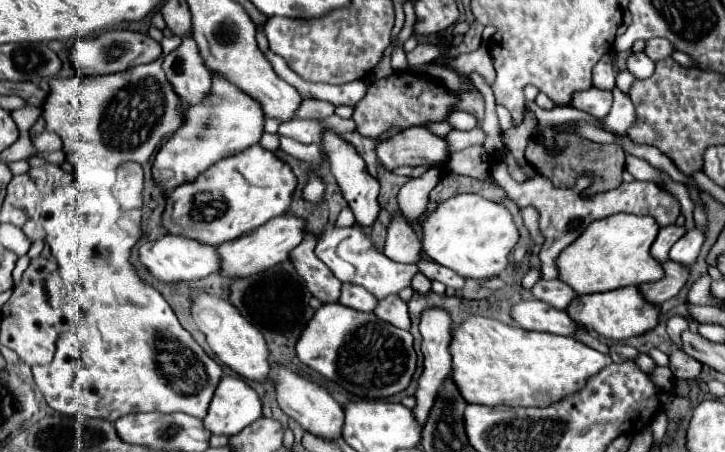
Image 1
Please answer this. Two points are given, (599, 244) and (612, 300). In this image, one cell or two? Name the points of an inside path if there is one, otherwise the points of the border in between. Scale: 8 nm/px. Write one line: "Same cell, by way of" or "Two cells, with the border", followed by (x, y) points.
Two cells, with the border (577, 296), (588, 295), (591, 293), (614, 291), (615, 289), (620, 289), (621, 287), (638, 286)

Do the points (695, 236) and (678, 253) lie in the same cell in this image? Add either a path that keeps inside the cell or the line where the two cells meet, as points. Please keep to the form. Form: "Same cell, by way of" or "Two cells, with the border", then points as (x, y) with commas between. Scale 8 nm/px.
Same cell, by way of (690, 251)

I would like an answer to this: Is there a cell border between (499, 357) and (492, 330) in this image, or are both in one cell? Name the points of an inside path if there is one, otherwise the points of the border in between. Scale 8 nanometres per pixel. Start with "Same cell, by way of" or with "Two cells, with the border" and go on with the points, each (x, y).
Same cell, by way of (501, 343)

